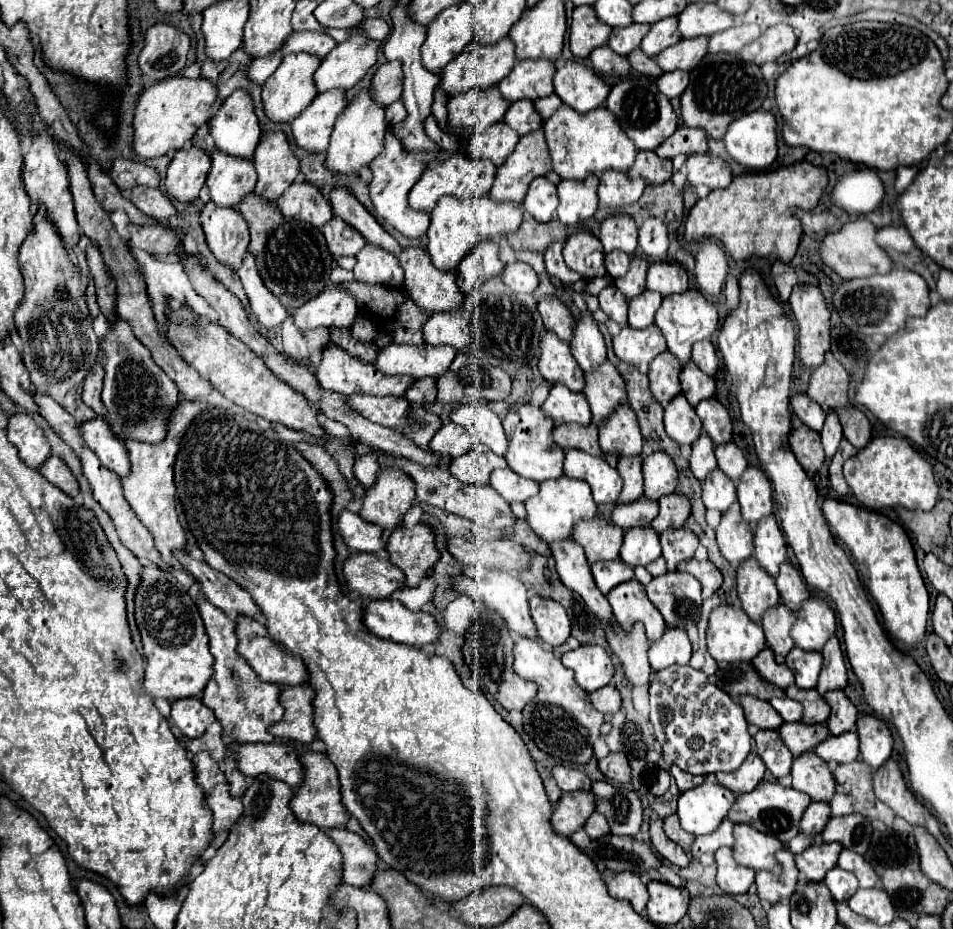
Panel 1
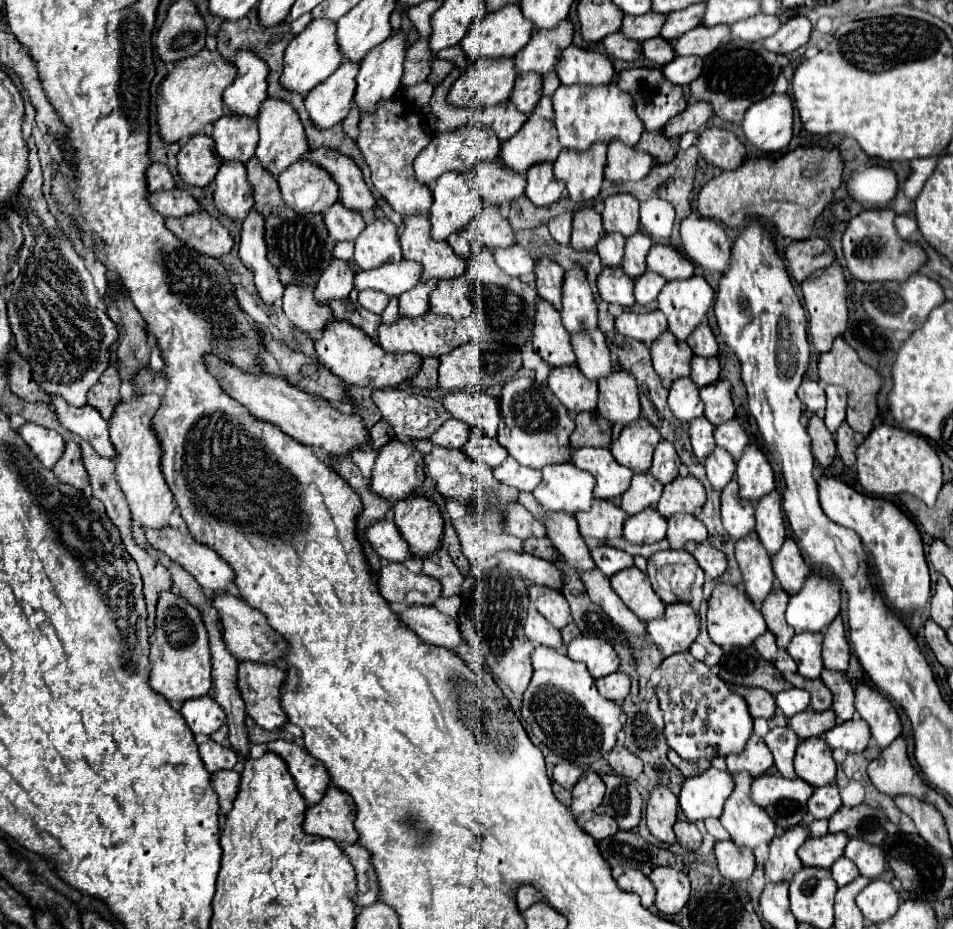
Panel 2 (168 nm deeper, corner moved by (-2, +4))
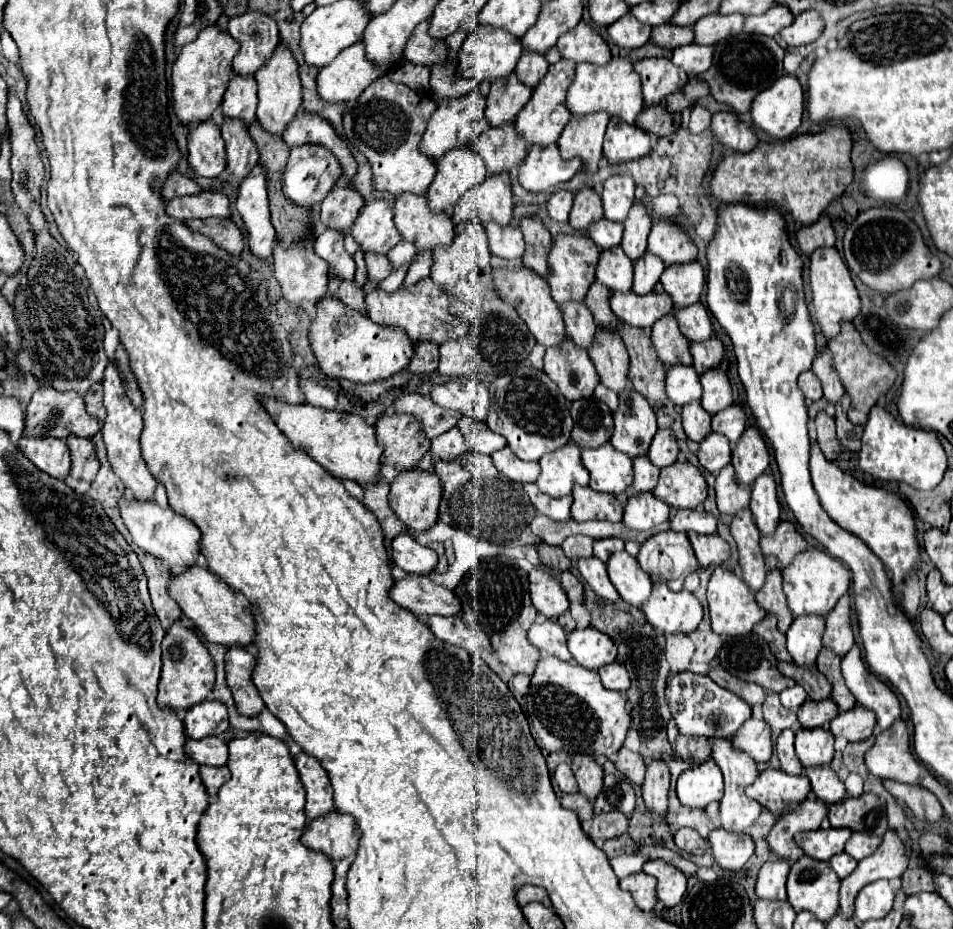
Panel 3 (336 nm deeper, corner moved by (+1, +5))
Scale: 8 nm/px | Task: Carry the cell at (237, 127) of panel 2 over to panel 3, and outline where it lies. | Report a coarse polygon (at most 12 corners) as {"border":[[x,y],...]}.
{"border":[[233,76],[225,92],[221,114],[255,122],[255,78]]}

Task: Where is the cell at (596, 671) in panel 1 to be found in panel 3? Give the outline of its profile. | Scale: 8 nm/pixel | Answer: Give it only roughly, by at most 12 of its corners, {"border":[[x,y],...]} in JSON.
{"border":[[595,628],[573,630],[573,660],[589,670],[613,664],[613,640]]}

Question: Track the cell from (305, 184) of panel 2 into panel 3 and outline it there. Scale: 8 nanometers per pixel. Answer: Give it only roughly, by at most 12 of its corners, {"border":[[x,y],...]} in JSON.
{"border":[[297,146],[283,194],[313,208],[343,172],[323,146]]}

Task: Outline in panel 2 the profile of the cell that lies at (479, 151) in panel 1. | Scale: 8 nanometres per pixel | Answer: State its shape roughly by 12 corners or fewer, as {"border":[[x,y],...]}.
{"border":[[510,99],[478,117],[500,141],[510,139],[528,119]]}

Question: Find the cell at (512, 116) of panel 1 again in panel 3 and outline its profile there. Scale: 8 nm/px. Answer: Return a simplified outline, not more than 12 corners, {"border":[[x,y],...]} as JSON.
{"border":[[525,52],[517,62],[517,80],[535,88],[547,74],[541,54]]}

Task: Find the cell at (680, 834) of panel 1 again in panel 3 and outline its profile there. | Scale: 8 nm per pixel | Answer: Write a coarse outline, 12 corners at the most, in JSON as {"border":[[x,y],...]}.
{"border":[[689,828],[675,834],[677,848],[703,854],[705,840]]}

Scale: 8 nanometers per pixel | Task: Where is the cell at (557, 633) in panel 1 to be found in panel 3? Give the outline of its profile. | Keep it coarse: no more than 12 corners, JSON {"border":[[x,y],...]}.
{"border":[[543,570],[529,574],[533,606],[545,618],[561,616],[569,600]]}

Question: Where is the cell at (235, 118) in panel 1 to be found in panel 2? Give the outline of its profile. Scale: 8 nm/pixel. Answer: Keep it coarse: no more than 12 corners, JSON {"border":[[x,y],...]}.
{"border":[[250,49],[236,51],[238,75],[224,107],[256,117],[266,99],[268,65]]}

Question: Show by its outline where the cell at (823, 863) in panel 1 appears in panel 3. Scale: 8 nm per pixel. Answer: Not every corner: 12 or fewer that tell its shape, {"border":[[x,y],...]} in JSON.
{"border":[[851,830],[797,834],[805,856],[827,862],[843,852]]}

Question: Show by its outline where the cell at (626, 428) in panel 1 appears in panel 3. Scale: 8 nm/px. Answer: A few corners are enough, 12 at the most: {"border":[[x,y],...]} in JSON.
{"border":[[599,328],[589,348],[603,386],[625,390],[629,356],[617,334]]}

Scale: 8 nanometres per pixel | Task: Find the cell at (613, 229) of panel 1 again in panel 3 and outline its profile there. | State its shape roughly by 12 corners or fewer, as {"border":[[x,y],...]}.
{"border":[[611,176],[603,190],[605,218],[625,222],[635,202],[631,176]]}

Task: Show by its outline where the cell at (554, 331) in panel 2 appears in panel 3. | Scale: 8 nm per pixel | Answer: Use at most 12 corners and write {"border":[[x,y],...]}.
{"border":[[493,270],[505,302],[537,344],[565,340],[561,308],[549,284],[527,270]]}

